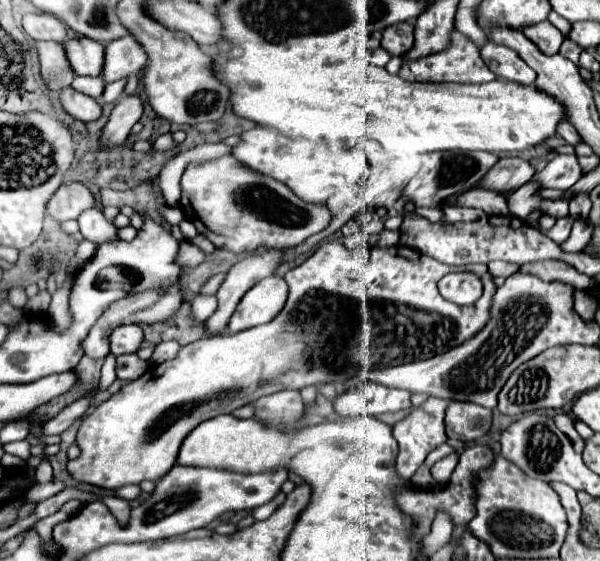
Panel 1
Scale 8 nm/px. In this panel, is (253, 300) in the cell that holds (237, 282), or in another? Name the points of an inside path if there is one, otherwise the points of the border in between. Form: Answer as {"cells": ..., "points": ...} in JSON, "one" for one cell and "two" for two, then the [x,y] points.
{"cells":"two","points":[[226,333],[229,320],[237,309],[241,298],[247,293],[247,290],[250,290],[263,278],[268,278],[275,274]]}

